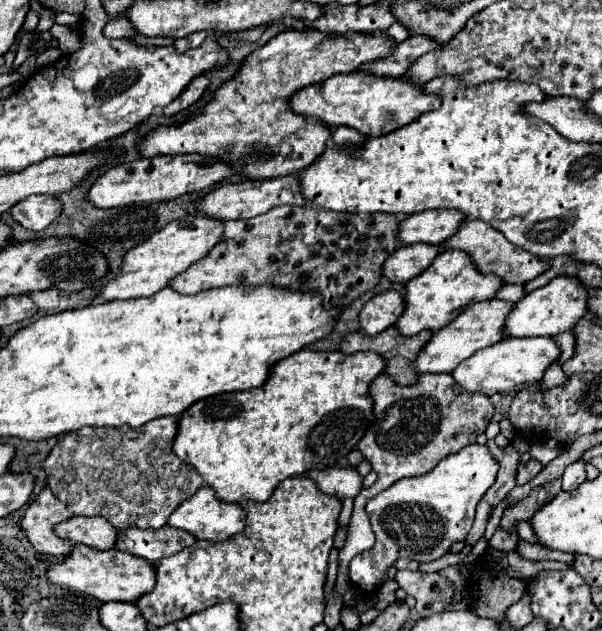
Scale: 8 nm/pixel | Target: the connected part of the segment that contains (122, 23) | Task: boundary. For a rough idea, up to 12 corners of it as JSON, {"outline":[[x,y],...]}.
{"outline":[[118,16],[106,24],[106,38],[132,38],[136,30]]}

